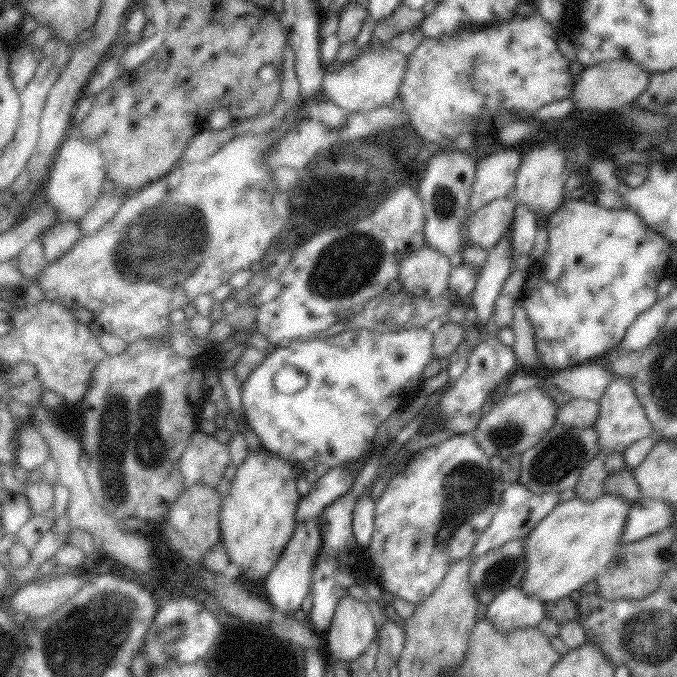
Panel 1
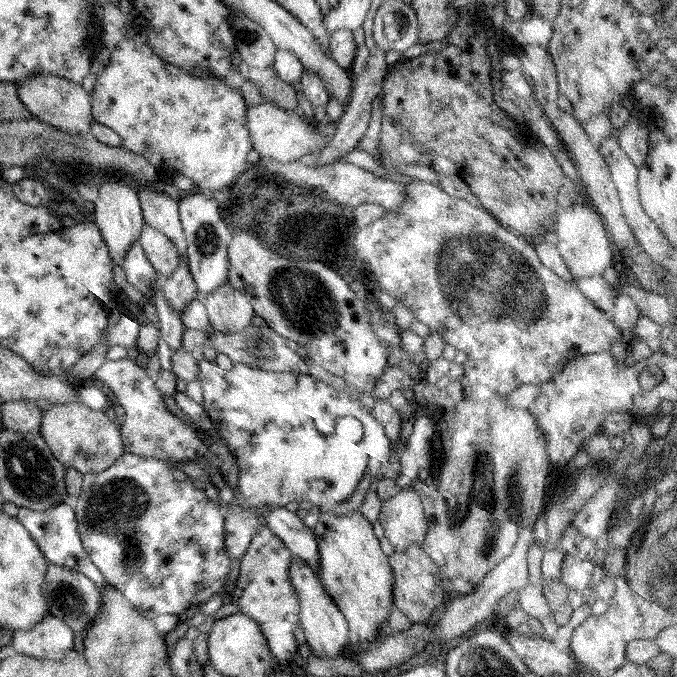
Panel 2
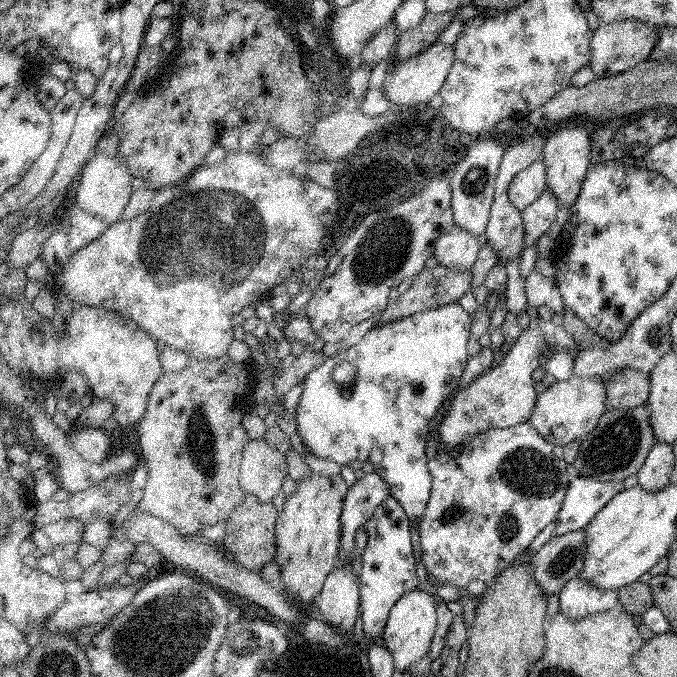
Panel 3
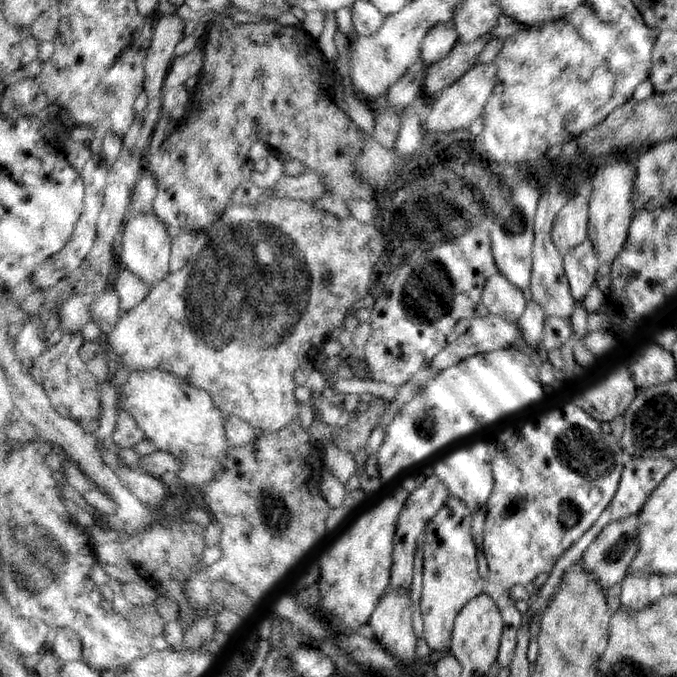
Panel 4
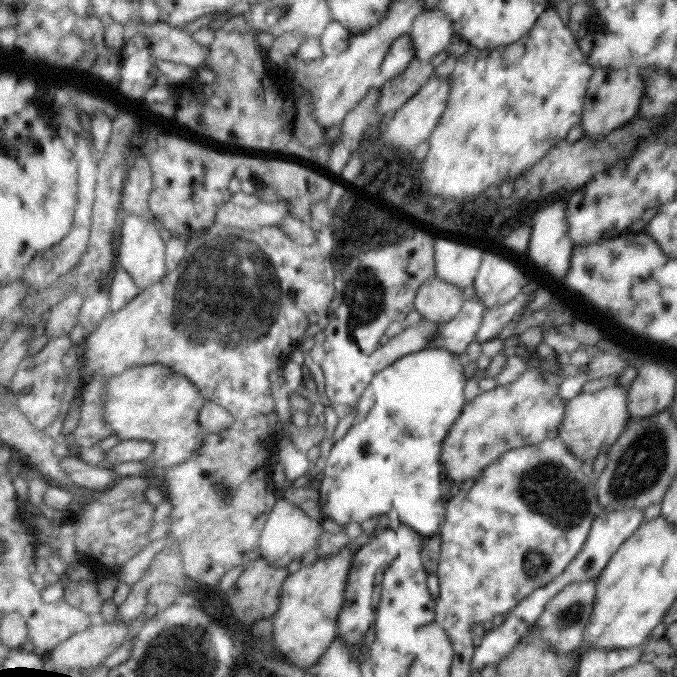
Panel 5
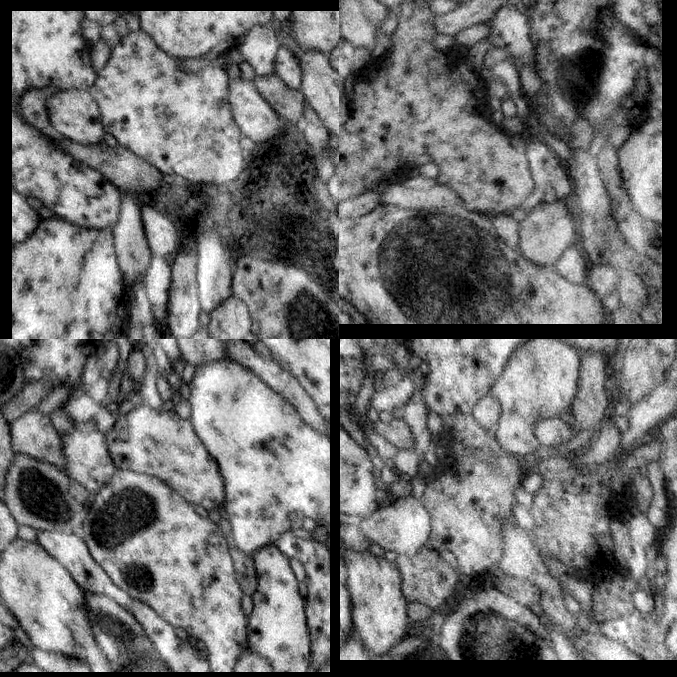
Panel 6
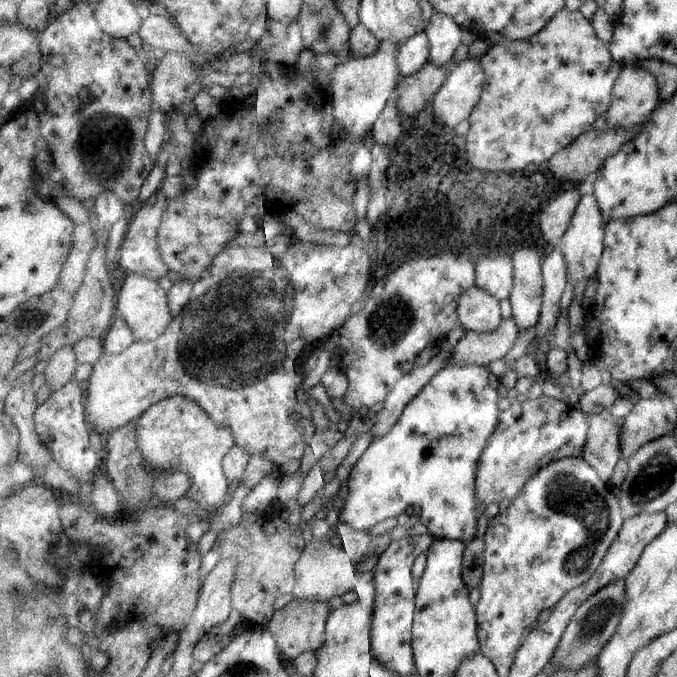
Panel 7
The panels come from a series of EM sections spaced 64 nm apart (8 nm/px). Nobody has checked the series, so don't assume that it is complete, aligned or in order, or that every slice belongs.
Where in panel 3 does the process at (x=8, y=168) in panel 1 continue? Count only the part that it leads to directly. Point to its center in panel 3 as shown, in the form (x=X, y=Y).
(x=66, y=115)

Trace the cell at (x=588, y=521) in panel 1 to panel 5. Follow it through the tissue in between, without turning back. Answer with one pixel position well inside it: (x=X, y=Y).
(x=649, y=574)

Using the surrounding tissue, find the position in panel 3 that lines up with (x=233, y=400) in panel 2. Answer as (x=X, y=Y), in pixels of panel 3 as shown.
(x=440, y=353)

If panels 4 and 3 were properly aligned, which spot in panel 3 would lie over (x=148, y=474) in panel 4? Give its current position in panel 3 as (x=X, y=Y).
(x=92, y=428)

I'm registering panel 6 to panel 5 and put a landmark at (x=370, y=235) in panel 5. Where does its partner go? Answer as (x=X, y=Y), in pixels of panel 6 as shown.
(x=297, y=249)

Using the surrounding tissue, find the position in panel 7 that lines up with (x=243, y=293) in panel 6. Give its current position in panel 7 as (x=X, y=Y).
(x=462, y=280)

